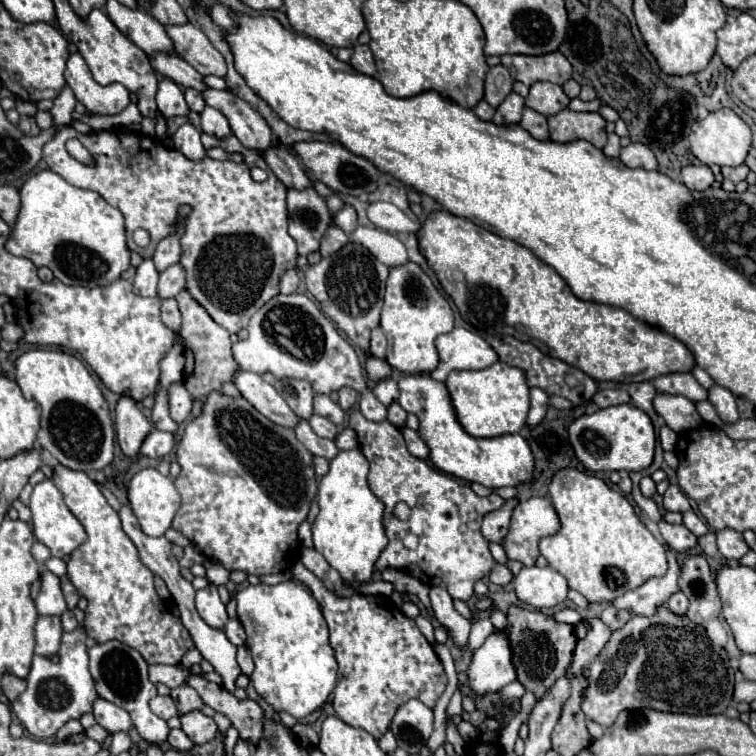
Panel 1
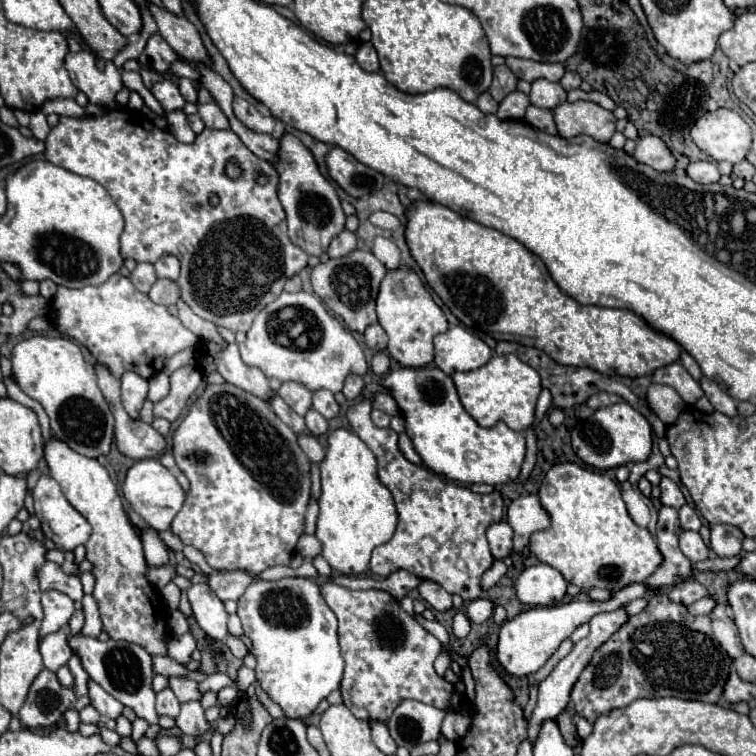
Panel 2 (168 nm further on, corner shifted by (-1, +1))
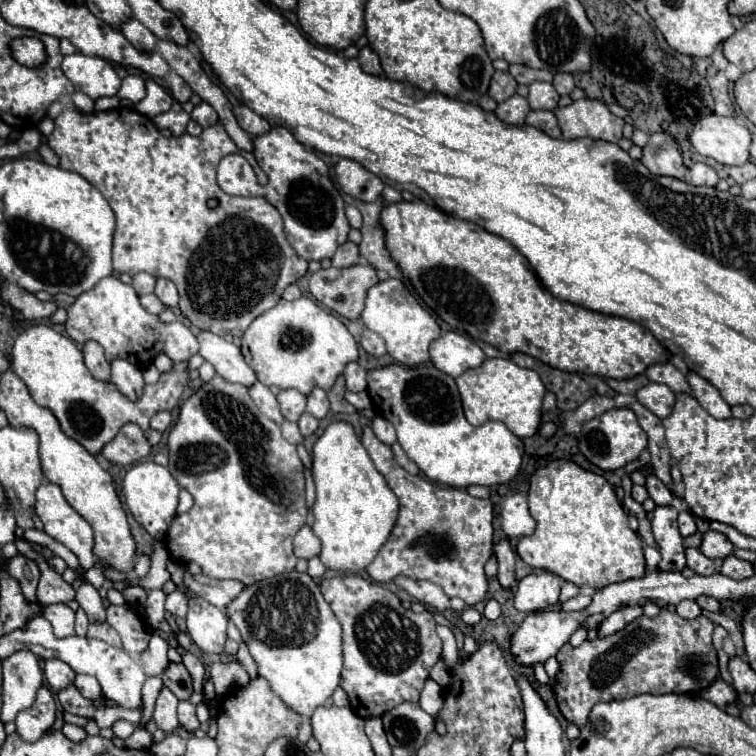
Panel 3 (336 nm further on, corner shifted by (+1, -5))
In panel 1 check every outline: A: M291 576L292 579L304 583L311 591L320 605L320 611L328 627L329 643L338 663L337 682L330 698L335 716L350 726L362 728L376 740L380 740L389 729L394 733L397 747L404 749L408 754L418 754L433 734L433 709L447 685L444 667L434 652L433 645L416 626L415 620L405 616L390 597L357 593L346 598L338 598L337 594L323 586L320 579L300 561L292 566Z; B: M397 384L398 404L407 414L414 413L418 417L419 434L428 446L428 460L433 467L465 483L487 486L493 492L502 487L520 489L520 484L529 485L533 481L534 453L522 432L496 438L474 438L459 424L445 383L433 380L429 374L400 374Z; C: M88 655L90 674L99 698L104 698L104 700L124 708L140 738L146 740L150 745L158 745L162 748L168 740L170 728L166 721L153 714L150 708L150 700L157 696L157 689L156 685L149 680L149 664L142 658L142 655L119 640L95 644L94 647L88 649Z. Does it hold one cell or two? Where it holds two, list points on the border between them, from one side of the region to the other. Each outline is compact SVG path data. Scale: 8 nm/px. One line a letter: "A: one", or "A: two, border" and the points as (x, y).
A: two, border (432, 709), (418, 699), (410, 698), (396, 710), (392, 716), (389, 728)
B: one
C: one

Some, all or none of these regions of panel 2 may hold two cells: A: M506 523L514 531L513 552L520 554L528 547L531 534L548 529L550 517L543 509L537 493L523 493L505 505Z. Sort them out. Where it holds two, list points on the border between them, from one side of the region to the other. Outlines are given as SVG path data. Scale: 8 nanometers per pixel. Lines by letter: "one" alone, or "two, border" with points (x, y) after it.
A: one

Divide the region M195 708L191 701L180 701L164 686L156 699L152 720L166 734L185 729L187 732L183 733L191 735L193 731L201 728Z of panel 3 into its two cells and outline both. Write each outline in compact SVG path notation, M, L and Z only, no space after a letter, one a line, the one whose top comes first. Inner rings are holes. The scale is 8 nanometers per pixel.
M165 686L156 699L152 720L166 734L177 733L180 729L178 720L179 702L180 699L177 699Z
M185 700L178 703L178 720L181 731L187 735L191 735L193 731L201 728L199 719L197 718L196 706L191 701Z

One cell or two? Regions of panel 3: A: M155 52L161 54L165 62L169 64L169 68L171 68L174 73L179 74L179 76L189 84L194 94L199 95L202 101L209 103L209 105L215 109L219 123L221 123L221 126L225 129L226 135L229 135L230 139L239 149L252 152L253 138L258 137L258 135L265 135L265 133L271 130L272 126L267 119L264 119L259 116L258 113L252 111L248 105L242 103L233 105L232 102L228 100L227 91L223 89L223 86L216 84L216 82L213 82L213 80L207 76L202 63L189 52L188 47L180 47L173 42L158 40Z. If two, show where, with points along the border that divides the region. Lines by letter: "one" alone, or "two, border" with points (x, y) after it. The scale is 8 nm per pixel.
A: two, border (233, 105), (232, 109), (235, 120), (254, 137)

